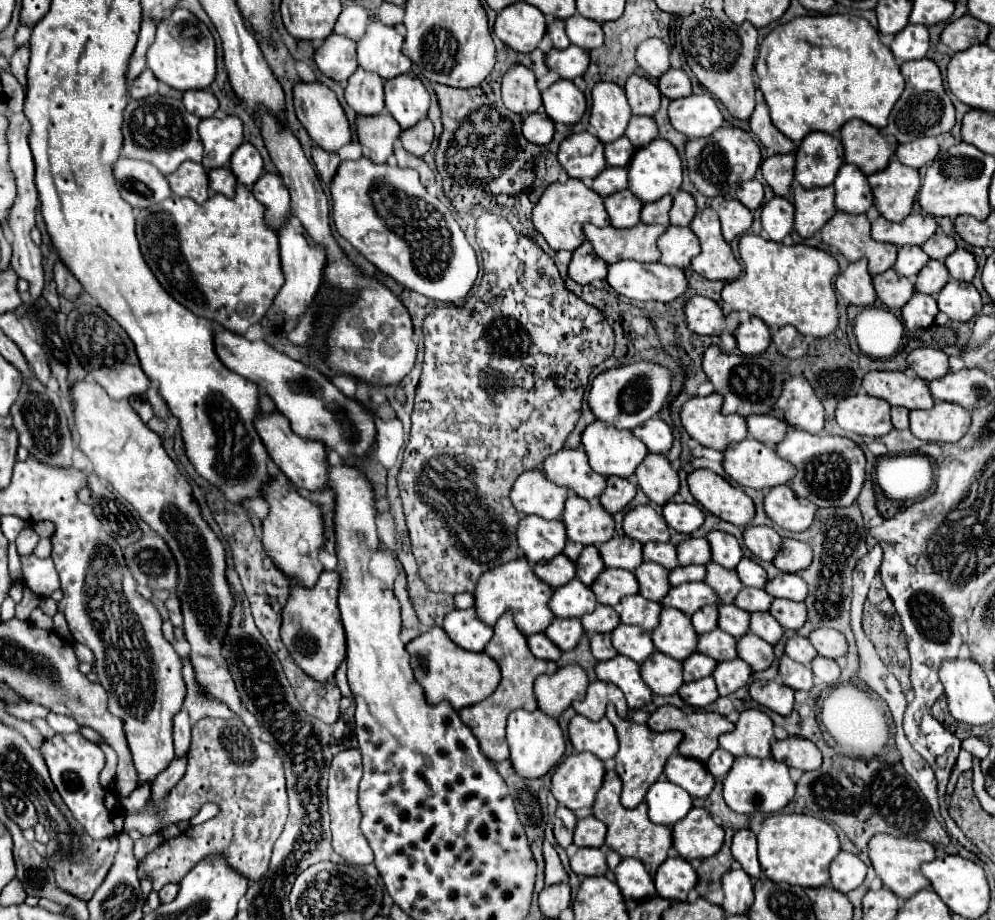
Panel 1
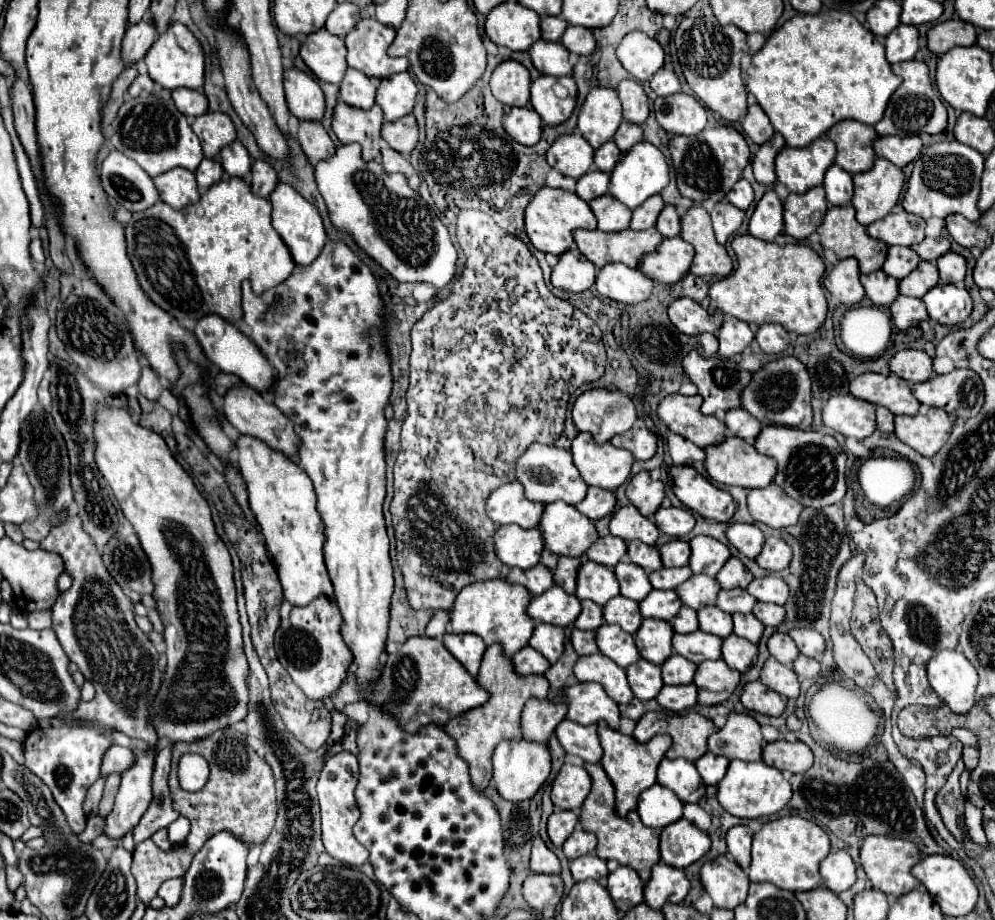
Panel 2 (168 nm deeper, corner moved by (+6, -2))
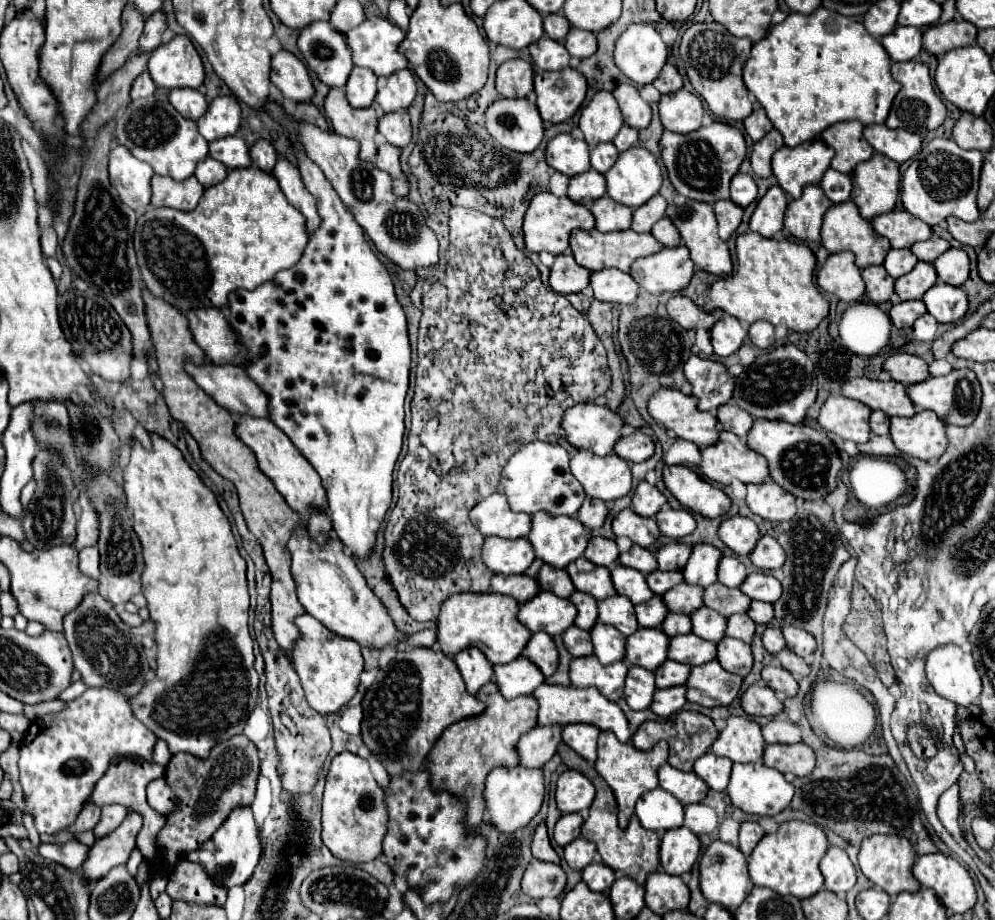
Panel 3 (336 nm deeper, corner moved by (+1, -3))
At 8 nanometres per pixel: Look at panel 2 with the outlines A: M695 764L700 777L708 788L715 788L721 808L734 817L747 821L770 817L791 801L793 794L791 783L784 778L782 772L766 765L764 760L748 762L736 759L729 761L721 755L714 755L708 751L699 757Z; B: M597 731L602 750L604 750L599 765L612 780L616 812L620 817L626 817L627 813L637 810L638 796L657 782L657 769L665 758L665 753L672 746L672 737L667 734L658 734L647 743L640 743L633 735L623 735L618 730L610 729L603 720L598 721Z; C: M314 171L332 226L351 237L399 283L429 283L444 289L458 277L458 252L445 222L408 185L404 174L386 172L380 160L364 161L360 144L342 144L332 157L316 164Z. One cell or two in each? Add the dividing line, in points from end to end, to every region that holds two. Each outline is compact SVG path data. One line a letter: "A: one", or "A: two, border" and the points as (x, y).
A: two, border (729, 761), (723, 774), (716, 787)
B: one
C: one

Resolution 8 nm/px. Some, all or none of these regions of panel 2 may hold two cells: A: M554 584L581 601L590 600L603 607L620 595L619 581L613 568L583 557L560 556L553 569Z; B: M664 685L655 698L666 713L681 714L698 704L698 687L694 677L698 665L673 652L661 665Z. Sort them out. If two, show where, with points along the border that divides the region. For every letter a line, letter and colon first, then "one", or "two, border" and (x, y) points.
A: two, border (585, 558), (577, 571), (575, 593)
B: two, border (693, 682), (677, 685), (664, 684)

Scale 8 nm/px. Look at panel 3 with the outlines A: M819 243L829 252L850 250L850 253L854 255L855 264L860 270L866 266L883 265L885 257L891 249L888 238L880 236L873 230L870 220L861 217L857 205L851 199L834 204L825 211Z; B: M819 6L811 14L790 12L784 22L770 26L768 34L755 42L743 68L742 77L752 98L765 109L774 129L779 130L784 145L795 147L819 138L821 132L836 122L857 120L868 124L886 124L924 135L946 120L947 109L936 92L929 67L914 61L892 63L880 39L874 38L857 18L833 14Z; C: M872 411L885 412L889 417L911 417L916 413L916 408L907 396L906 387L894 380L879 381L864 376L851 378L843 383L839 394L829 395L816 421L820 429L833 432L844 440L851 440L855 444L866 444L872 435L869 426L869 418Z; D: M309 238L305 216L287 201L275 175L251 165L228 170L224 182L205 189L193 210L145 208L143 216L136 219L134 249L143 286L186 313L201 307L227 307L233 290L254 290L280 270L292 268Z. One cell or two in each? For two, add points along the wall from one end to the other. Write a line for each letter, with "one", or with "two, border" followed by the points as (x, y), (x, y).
A: one
B: two, border (891, 62), (889, 67), (890, 75), (899, 84), (900, 88), (892, 99), (884, 123)
C: two, border (839, 394), (857, 399), (872, 410)
D: one

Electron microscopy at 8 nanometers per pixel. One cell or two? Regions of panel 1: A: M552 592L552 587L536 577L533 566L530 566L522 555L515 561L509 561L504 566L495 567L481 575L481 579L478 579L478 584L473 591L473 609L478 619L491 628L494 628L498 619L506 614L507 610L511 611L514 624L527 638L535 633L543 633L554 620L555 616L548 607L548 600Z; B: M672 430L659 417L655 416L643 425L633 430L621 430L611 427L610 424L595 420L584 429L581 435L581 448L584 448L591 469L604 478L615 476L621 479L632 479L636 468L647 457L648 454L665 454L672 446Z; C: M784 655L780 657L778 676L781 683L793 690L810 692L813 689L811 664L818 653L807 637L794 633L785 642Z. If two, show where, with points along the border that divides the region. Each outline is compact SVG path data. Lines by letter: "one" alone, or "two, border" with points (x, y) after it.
A: one
B: two, border (632, 430), (631, 432), (647, 448), (649, 453)
C: two, border (785, 654), (801, 664), (810, 666)

